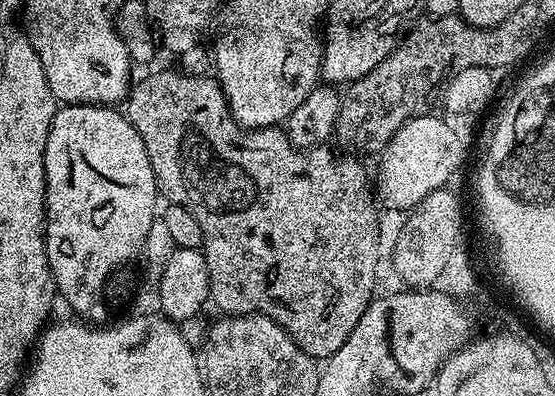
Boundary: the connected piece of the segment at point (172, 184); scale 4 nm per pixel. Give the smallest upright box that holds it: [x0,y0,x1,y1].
[124,69,384,360]

